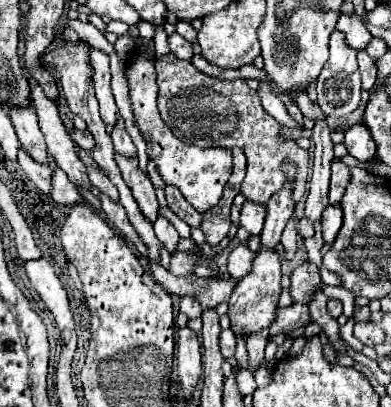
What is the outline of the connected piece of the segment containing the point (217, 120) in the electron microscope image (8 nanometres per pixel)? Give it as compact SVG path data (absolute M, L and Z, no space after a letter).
M170 54L156 60L156 74L160 88L158 108L162 120L170 126L174 136L192 146L240 146L244 150L248 158L248 174L242 182L242 194L246 196L246 200L266 204L274 192L280 191L284 184L284 172L280 164L284 158L294 160L298 166L294 200L302 200L306 192L310 156L296 142L280 142L280 124L270 114L266 114L256 90L248 88L244 80L226 82L202 74L190 62Z

